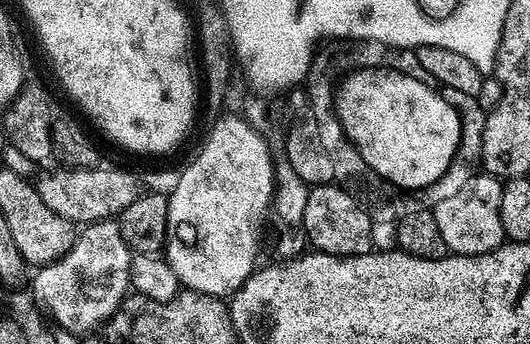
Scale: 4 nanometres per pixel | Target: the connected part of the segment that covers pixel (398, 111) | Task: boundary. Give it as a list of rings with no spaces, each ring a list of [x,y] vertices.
[[[384,65],[356,68],[353,74],[340,78],[334,90],[335,115],[352,147],[374,172],[378,172],[378,176],[410,191],[430,185],[447,173],[460,138],[459,113],[443,99],[439,89],[433,88],[423,77],[415,76],[412,72],[403,74],[399,70],[388,70]]]

